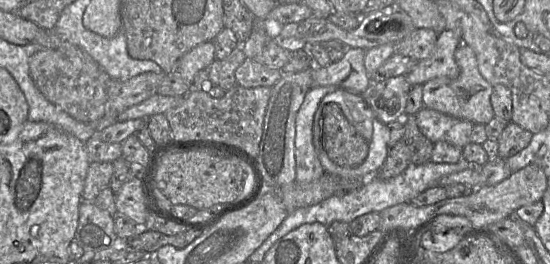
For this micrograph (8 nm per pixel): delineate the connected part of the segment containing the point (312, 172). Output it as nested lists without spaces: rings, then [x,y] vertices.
[[[312,86],[306,93],[297,113],[295,123],[295,181],[298,183],[315,182],[325,173],[313,146],[313,120],[323,97],[337,89],[337,86]]]

